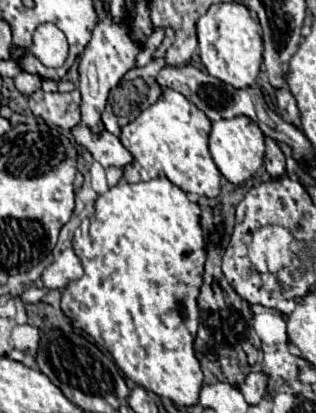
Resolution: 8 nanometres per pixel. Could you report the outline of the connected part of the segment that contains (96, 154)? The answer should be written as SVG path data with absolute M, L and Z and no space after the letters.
M79 124L73 130L73 136L83 148L87 148L93 154L93 158L103 168L109 168L109 166L121 166L123 168L123 166L133 164L133 160L135 160L133 154L121 144L121 140L109 132L101 132L97 138L91 134L91 130L87 130L87 126Z

